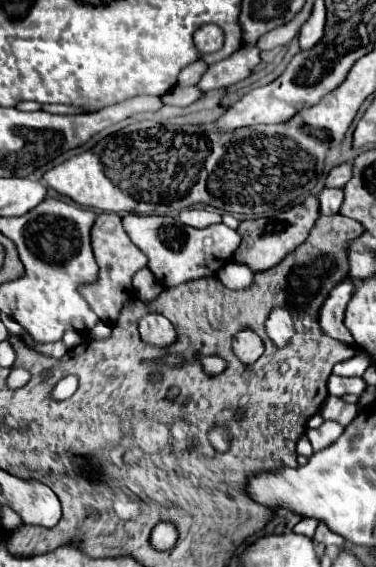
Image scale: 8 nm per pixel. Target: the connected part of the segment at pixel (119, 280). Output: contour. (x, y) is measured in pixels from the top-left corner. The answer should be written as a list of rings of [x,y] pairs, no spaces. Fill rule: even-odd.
[[[101,213],[91,229],[91,245],[95,251],[95,259],[99,265],[99,279],[93,285],[85,285],[81,289],[81,295],[89,303],[91,311],[103,321],[105,325],[113,325],[117,321],[117,315],[121,313],[125,301],[133,295],[131,287],[131,277],[147,265],[145,253],[131,243],[127,237],[121,217],[117,213]]]

